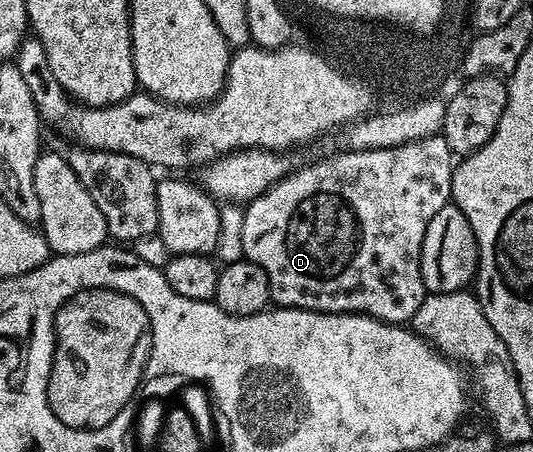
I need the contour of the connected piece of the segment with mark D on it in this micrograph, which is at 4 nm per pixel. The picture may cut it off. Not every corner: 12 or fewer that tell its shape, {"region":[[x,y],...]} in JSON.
{"region":[[442,134],[339,150],[246,205],[272,301],[406,325]]}

